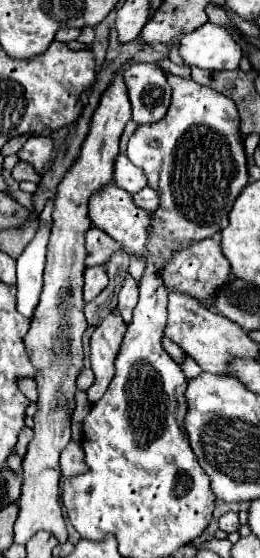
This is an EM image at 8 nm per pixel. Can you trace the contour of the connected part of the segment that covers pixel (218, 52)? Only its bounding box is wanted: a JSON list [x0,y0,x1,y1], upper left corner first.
[180,24,242,70]

